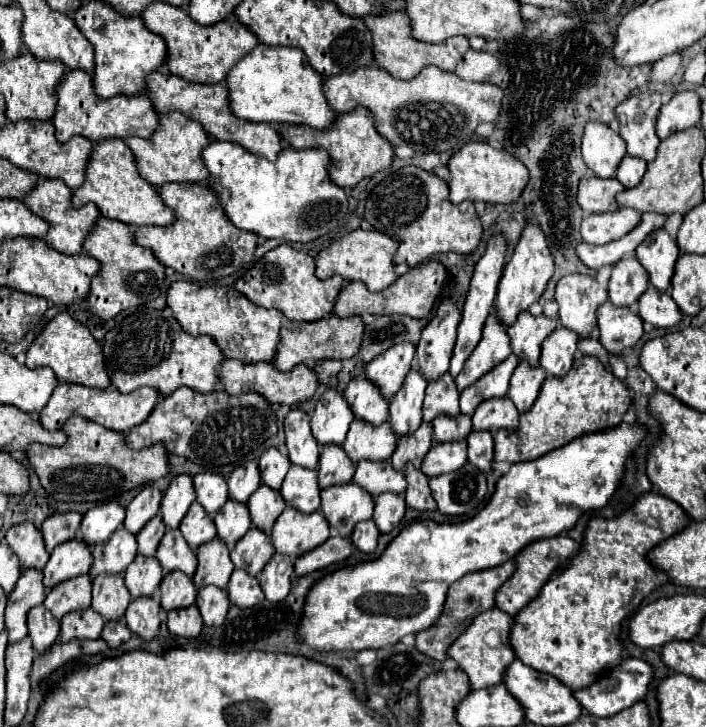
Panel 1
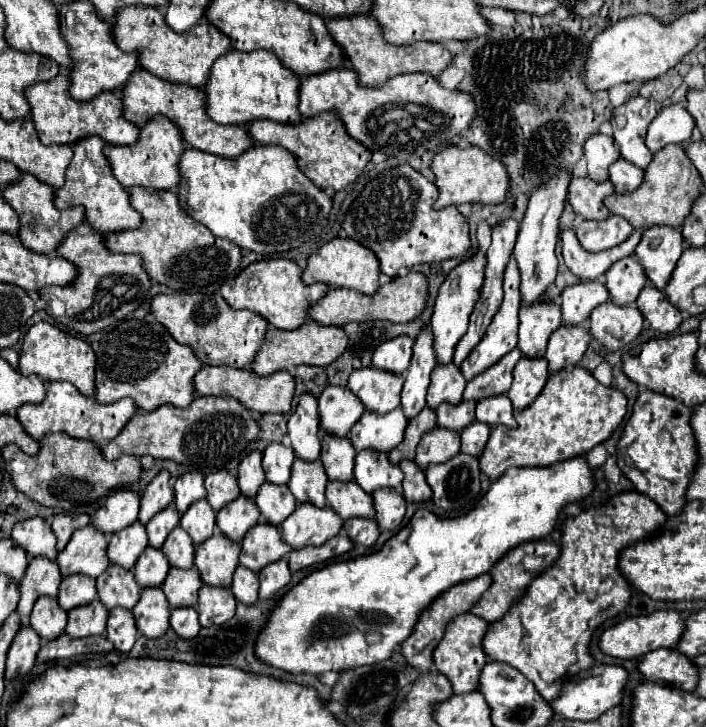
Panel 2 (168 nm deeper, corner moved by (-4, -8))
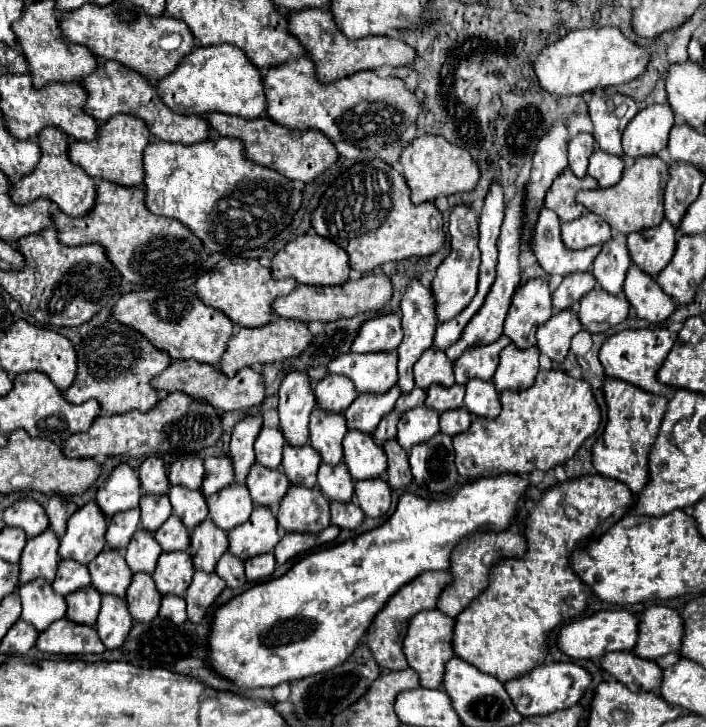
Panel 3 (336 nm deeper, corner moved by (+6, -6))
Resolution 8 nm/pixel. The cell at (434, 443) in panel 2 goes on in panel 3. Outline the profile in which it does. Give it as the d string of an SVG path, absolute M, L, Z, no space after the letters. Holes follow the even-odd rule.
M426 406L404 414L404 418L400 420L398 436L396 436L398 444L406 452L410 452L412 446L428 442L432 436L436 436L440 432L438 420L440 420L440 414L432 414L432 410L428 410Z

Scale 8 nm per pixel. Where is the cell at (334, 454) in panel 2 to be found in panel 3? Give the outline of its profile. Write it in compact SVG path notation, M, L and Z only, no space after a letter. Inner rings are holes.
M312 412L310 418L310 444L322 456L324 464L336 466L342 462L342 440L346 434L342 414Z

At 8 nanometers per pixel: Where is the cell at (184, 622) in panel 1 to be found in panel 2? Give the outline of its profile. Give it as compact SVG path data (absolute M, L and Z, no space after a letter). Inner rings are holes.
M176 608L170 616L170 626L182 638L194 638L200 630L198 612L194 608Z

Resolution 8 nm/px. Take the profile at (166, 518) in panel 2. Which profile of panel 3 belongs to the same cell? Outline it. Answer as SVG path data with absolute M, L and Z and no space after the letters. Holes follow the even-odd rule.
M144 494L140 498L140 510L142 510L140 526L150 534L154 534L172 514L168 496L154 496L154 494Z

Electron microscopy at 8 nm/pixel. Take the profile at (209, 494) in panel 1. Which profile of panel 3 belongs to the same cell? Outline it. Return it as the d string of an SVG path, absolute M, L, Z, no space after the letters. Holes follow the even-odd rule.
M206 458L204 460L204 482L200 492L208 498L220 490L224 490L226 486L234 484L232 478L232 462L228 462L226 458Z

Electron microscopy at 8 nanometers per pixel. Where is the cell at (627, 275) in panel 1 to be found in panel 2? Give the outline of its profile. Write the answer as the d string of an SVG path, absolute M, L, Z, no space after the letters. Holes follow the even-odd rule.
M626 256L612 264L612 268L606 270L606 288L610 292L610 298L616 304L632 304L636 302L640 290L646 284L646 274L640 268L636 256Z

